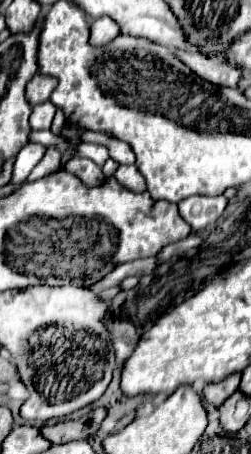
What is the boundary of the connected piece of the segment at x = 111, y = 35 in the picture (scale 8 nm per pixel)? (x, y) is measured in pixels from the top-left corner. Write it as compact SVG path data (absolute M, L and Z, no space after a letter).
M101 17L101 19L95 19L93 25L91 25L89 43L93 47L103 47L109 41L113 41L117 35L119 35L119 25L113 19L109 19L109 17Z

